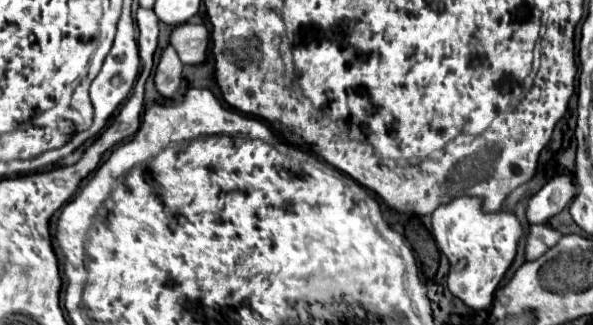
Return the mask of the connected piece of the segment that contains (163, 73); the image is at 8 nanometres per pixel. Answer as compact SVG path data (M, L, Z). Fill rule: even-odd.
M167 46L161 56L161 62L157 66L157 72L155 72L155 86L163 96L169 98L177 92L177 88L181 84L181 70L183 70L183 64L181 64L175 48Z

